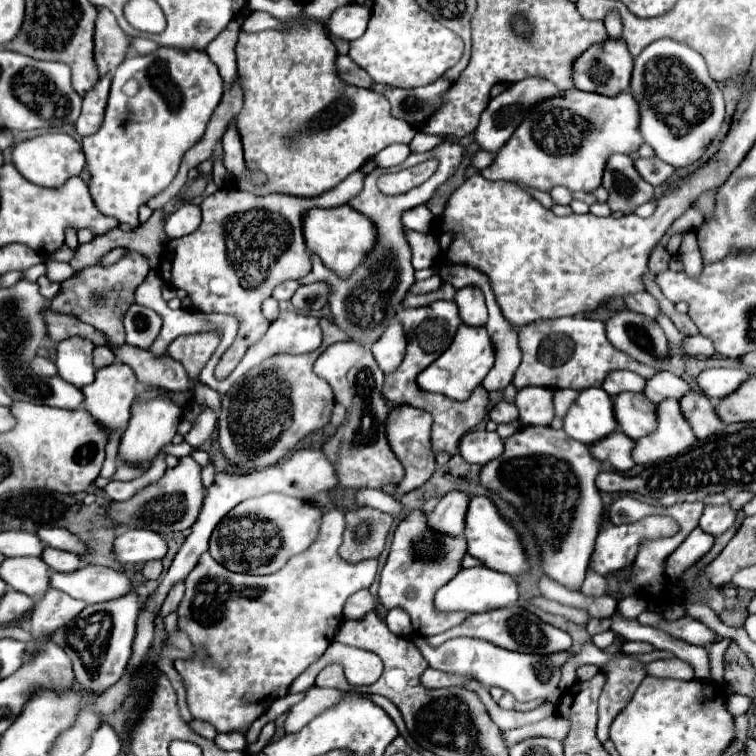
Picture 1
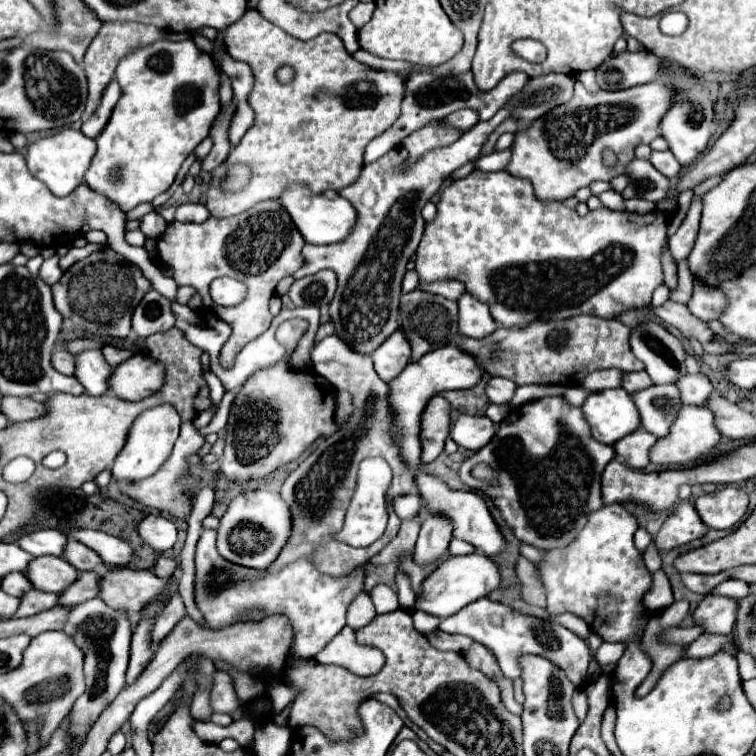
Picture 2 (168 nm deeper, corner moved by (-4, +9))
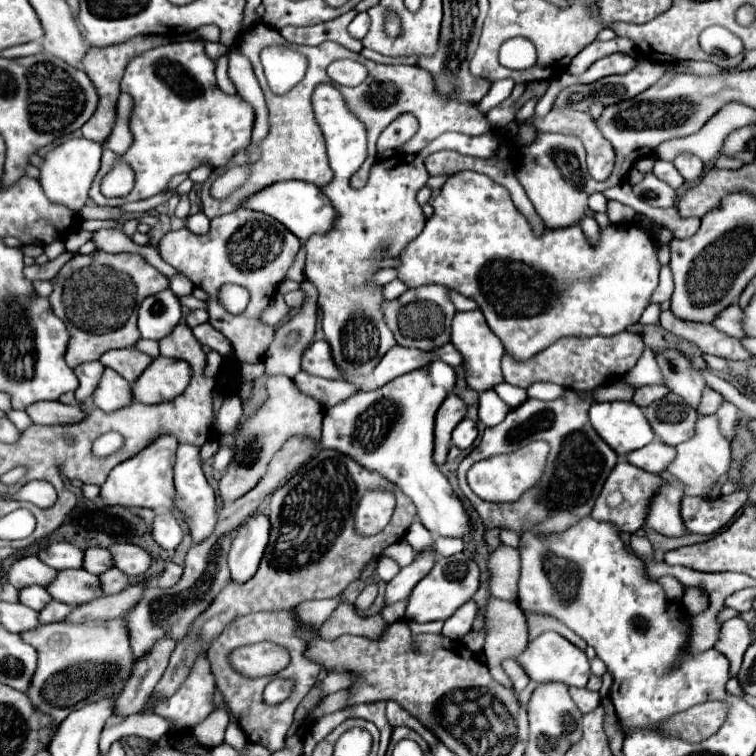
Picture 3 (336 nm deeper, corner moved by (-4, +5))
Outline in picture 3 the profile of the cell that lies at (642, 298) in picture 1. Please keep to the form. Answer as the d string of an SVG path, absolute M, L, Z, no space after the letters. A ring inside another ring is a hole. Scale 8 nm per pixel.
M663 311L659 323L663 329L697 345L703 353L711 353L711 355L717 355L723 359L735 359L735 361L751 357L751 353L741 347L739 339L717 331L713 325L695 323L695 321L679 321L679 317L675 317L671 311Z

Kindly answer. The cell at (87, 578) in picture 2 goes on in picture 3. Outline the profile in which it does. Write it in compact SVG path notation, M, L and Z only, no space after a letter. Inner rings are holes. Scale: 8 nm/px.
M109 569L107 573L101 573L99 575L99 581L101 581L101 589L103 589L103 595L113 595L113 593L119 593L121 589L125 589L129 585L129 577L125 573L119 573L119 569Z

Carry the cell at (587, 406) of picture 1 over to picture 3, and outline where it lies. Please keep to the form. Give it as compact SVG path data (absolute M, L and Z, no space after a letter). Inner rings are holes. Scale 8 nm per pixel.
M631 401L593 403L589 409L589 419L597 435L619 457L641 449L655 439L643 409Z

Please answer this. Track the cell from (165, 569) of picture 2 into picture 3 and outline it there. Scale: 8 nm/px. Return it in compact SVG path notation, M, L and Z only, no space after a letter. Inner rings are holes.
M167 561L163 573L159 575L159 587L165 589L165 587L175 585L175 583L179 581L181 573L183 573L183 567L181 567L181 565L177 565L177 563L173 563L173 561Z

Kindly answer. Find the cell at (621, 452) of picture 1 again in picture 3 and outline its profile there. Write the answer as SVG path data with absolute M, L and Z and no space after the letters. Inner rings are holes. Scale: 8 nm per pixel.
M653 441L643 449L631 451L625 459L639 469L647 469L649 473L663 473L665 467L675 459L675 447L669 447L661 441Z

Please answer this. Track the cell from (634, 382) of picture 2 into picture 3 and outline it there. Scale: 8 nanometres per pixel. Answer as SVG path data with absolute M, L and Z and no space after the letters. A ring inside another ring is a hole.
M645 385L645 387L639 387L633 395L633 403L639 405L639 407L647 407L649 403L665 397L669 393L669 389L665 389L663 385Z

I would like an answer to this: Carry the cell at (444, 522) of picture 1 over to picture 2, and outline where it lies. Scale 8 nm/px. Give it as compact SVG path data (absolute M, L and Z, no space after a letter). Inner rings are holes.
M427 517L421 523L413 561L417 565L435 563L447 551L449 541L451 541L451 525L447 525L447 521L439 521L439 517Z

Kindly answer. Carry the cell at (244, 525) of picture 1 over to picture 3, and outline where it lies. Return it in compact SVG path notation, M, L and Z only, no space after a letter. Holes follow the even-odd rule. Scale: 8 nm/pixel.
M265 513L251 515L237 529L237 537L233 539L229 549L229 569L233 581L245 583L257 573L269 541L269 531L271 523L267 521Z

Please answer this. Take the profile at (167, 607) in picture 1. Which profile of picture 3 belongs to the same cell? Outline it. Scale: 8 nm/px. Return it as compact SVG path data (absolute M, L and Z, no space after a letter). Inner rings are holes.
M163 637L163 641L155 643L155 649L151 649L151 653L135 661L131 677L123 687L123 693L117 697L115 715L127 717L131 713L143 711L153 687L167 669L169 655L173 649L175 649L175 641L171 641L171 637Z

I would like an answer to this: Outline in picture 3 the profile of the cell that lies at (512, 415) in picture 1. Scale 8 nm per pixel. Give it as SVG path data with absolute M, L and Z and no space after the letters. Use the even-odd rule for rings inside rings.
M479 309L475 311L463 311L457 313L453 319L453 331L451 331L451 343L459 349L465 361L465 377L471 389L477 393L495 389L495 385L503 383L503 373L501 373L501 355L505 353L505 347L501 339L489 329L483 313Z

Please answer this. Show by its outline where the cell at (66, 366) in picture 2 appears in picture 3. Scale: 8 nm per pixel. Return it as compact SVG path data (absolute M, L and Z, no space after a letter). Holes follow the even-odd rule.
M95 361L95 363L83 363L83 365L77 365L73 371L75 371L75 377L81 383L81 393L75 393L75 399L77 401L91 399L93 389L97 387L99 377L103 373L103 365L99 361Z

